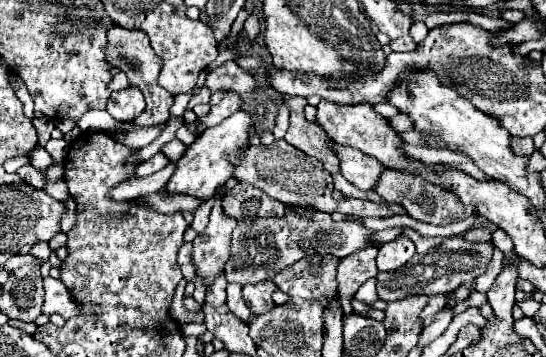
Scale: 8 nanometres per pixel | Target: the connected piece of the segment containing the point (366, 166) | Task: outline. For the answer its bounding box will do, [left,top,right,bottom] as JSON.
[329,142,385,190]

